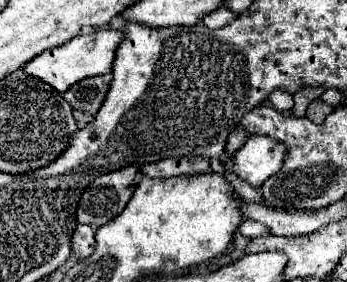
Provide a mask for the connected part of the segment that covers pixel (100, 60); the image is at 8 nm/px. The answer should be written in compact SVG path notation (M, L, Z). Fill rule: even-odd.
M100 28L88 36L76 36L68 44L50 48L38 56L34 56L30 62L26 62L24 72L36 80L42 80L50 84L54 90L64 92L78 80L84 80L88 76L98 76L98 74L108 74L112 72L112 62L114 62L114 52L122 40L120 30L106 30Z

